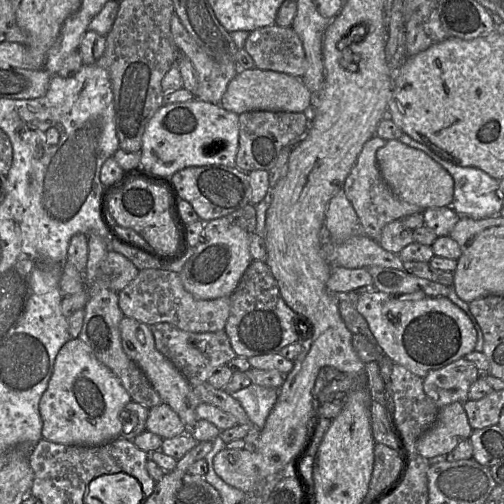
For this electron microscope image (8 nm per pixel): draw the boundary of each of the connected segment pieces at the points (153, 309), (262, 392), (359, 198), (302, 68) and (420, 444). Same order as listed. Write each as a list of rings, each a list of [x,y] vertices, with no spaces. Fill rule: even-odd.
[[[160,269],[140,270],[137,277],[118,292],[119,306],[123,314],[148,325],[170,323],[181,330],[204,333],[224,330],[229,313],[230,297],[199,299],[188,292],[180,273]]]
[[[251,383],[239,391],[228,393],[239,401],[251,422],[261,431],[277,401],[279,389]]]
[[[374,135],[363,146],[350,173],[345,179],[343,190],[355,210],[362,225],[364,235],[378,241],[383,227],[406,216],[423,212],[424,210],[414,204],[399,199],[384,181],[379,171],[376,152],[386,144],[386,140]]]
[[[276,24],[250,32],[245,50],[261,70],[285,73],[301,78],[307,69],[302,42],[291,27]]]
[[[453,402],[439,408],[435,423],[417,440],[417,453],[428,459],[447,455],[472,431],[463,403]]]

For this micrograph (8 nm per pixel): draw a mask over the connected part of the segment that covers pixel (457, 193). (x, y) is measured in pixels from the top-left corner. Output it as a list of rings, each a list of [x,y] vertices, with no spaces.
[[[403,134],[399,141],[407,146],[425,152],[428,156],[430,156],[434,161],[436,161],[449,172],[454,180],[454,194],[453,200],[451,202],[451,208],[453,208],[453,210],[458,213],[460,217],[468,217],[477,220],[500,215],[503,203],[500,199],[498,190],[499,181],[497,179],[491,177],[481,169],[475,167],[462,167],[453,164],[440,157],[425,144],[414,140],[407,134]]]

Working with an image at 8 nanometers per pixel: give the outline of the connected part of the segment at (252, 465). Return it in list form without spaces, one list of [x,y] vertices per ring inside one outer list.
[[[222,449],[214,456],[213,467],[225,483],[244,493],[256,483],[256,452],[253,450]]]

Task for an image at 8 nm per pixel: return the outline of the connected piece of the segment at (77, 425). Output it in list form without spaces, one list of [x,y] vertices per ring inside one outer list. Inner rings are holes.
[[[72,338],[60,349],[48,387],[39,402],[43,421],[42,437],[54,443],[97,446],[120,440],[123,422],[121,413],[132,399],[115,374],[94,355],[80,338]]]

